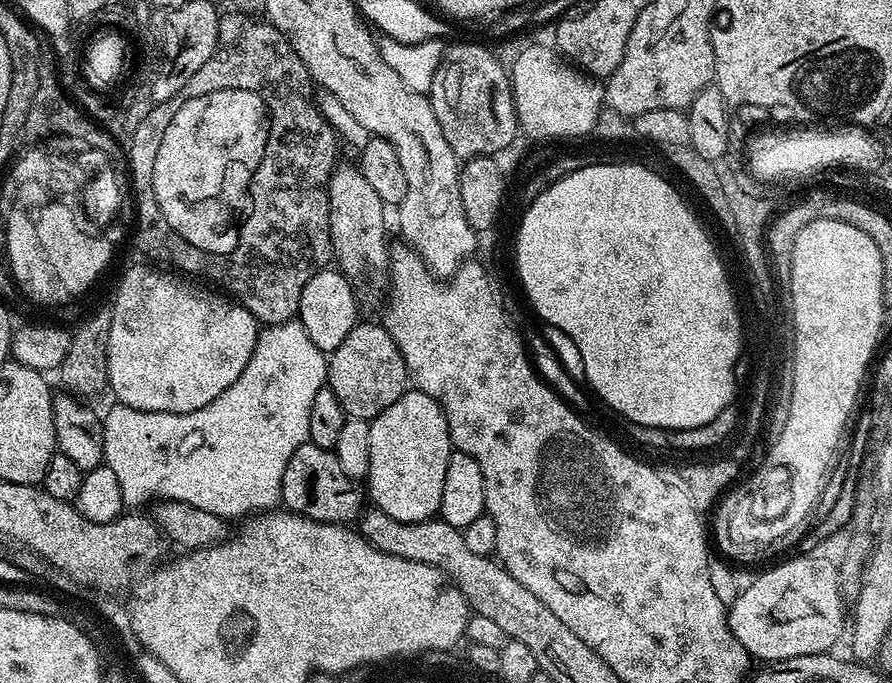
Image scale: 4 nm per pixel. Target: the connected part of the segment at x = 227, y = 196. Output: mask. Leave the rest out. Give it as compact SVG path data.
M219 88L210 94L202 94L201 96L190 98L186 102L182 102L178 106L178 114L174 114L174 118L170 118L170 126L166 126L166 134L162 134L162 142L158 146L158 158L154 158L154 198L158 198L158 206L166 218L166 222L170 222L170 226L174 226L174 230L178 230L178 234L182 234L182 238L186 238L186 242L198 246L200 252L209 252L215 256L225 256L230 254L238 244L240 207L243 206L244 208L246 201L249 199L252 175L258 169L258 162L262 162L264 157L268 123L269 112L264 100L257 92L246 88Z

